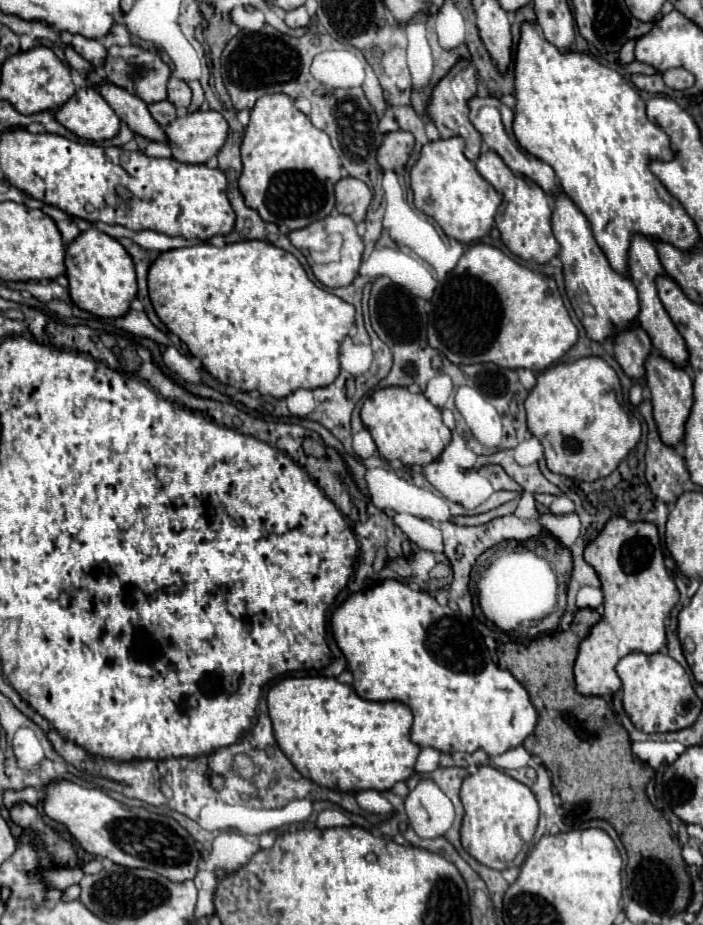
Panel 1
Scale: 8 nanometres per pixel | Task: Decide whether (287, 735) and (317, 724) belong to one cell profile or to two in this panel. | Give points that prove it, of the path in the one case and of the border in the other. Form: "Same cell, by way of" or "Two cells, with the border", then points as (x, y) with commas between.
Same cell, by way of (290, 736)

